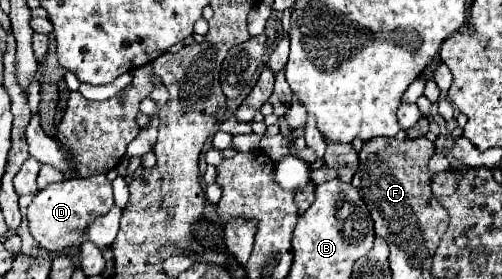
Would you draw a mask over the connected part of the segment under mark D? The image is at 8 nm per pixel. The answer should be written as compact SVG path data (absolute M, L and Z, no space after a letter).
M105 173L91 177L71 177L61 183L51 183L41 189L27 207L29 229L35 241L51 253L77 249L83 243L83 229L99 215L105 215L113 207L113 187Z

